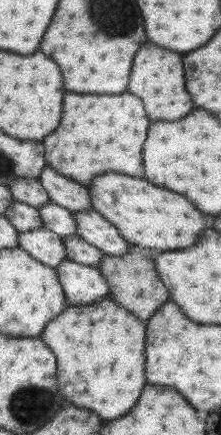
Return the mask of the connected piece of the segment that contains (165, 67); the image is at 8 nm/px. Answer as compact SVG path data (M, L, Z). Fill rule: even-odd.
M150 41L142 45L142 53L134 57L134 73L130 75L128 91L138 93L138 97L146 101L146 109L150 109L150 117L154 117L154 121L160 121L160 119L176 121L176 119L186 117L194 109L192 97L188 95L186 85L184 85L184 69L182 69L180 55L168 49L162 49ZM172 61L174 61L174 71L172 71Z

